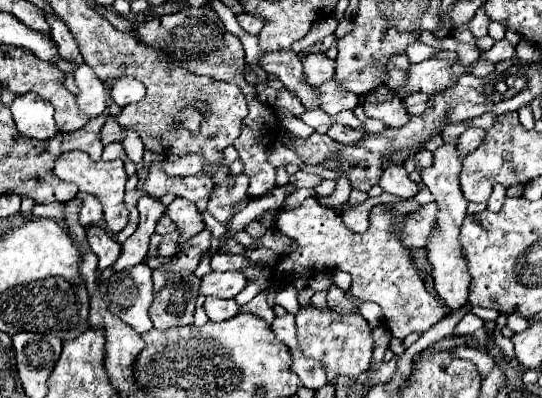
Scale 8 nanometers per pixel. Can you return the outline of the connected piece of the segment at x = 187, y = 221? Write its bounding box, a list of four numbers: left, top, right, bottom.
[166,198,204,242]

